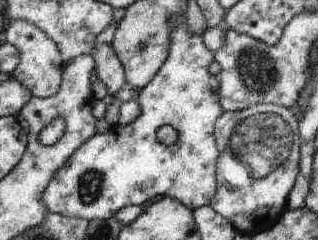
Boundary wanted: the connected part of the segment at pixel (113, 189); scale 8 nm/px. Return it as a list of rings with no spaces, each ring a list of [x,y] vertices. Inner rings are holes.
[[[181,19],[181,23],[177,23],[177,21],[175,21],[175,25],[171,23],[171,33],[169,33],[169,35],[171,35],[171,45],[169,45],[169,55],[167,57],[167,61],[165,61],[163,67],[161,67],[159,72],[153,77],[153,80],[138,92],[139,97],[137,102],[139,105],[141,105],[139,117],[137,117],[136,121],[132,122],[131,124],[120,127],[112,126],[111,130],[101,135],[97,133],[96,135],[93,135],[91,139],[83,141],[83,145],[81,145],[79,149],[75,149],[75,153],[73,153],[71,157],[65,161],[65,165],[63,165],[63,167],[61,167],[61,169],[55,173],[54,178],[49,181],[49,185],[47,185],[47,188],[45,191],[43,191],[43,203],[45,203],[47,211],[53,214],[59,214],[63,217],[79,217],[79,219],[85,219],[85,221],[91,222],[115,218],[117,211],[119,211],[119,209],[123,209],[125,205],[140,206],[146,201],[153,199],[153,197],[157,197],[157,195],[173,197],[193,211],[199,207],[209,205],[209,203],[211,203],[211,199],[213,198],[213,195],[215,195],[215,191],[217,191],[216,171],[217,159],[219,156],[214,137],[214,124],[217,117],[220,117],[221,113],[224,113],[221,105],[219,105],[219,81],[216,77],[213,77],[213,75],[209,73],[209,69],[207,69],[207,67],[213,63],[213,52],[209,51],[209,49],[203,45],[203,39],[201,39],[201,36],[189,33],[186,19]],[[167,124],[173,125],[179,134],[179,139],[177,139],[175,145],[171,145],[170,147],[159,143],[156,136],[159,128]]]

